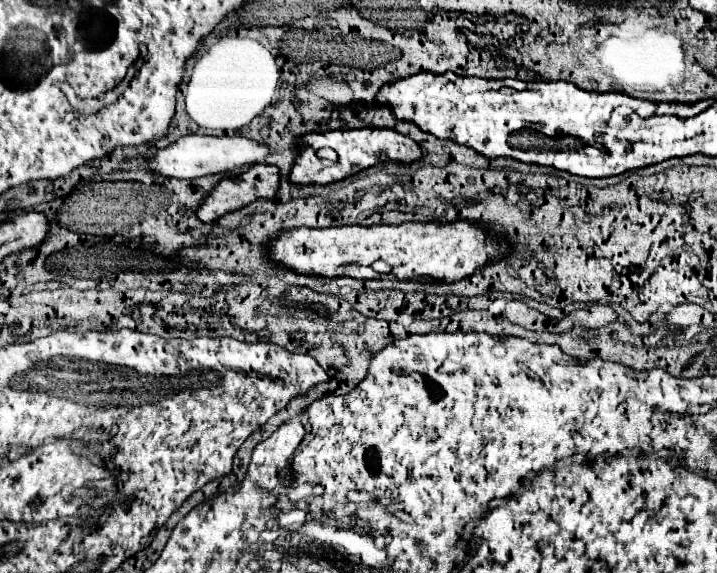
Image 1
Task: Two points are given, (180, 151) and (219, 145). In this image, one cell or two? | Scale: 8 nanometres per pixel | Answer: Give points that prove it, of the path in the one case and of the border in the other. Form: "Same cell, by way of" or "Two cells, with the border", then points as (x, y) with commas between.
Same cell, by way of (200, 153)

